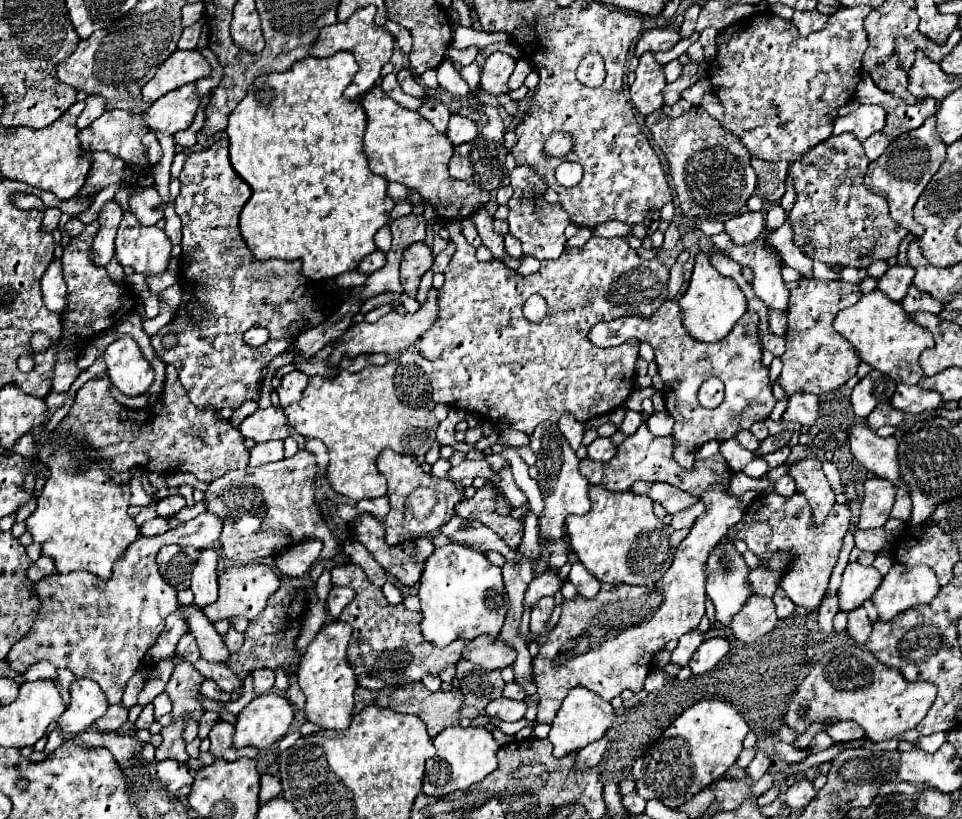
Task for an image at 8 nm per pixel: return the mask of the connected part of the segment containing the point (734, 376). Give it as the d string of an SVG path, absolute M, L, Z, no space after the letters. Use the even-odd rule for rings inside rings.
M667 299L663 305L653 313L653 317L621 317L613 321L597 323L589 339L597 347L615 347L625 343L627 339L635 337L639 341L651 343L655 349L655 363L659 367L659 375L663 377L663 397L665 407L675 419L673 427L673 457L679 461L681 467L693 465L693 447L699 447L707 441L725 441L731 439L737 431L749 429L755 421L765 419L771 409L775 407L775 399L769 385L769 371L761 363L761 345L757 337L759 315L755 311L747 311L731 333L717 343L703 343L695 341L683 329L683 319L676 300ZM709 377L717 377L725 385L725 399L717 409L705 409L697 401L697 391L701 383Z

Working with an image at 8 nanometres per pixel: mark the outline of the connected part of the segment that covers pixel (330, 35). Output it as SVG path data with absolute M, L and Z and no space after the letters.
M367 5L367 7L357 9L345 23L335 23L331 27L323 27L319 37L317 37L317 41L315 41L313 53L311 53L313 57L329 57L335 51L359 51L359 49L365 49L365 65L361 63L359 73L355 75L353 83L349 85L349 89L345 89L345 97L347 99L357 99L357 97L361 97L365 91L369 91L375 85L375 81L377 81L377 77L381 73L381 67L389 61L391 51L393 51L391 33L385 27L375 25L373 17L375 17L375 7Z

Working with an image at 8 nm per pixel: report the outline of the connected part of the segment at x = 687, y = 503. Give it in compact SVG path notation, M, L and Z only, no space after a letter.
M637 481L631 487L631 491L637 493L637 495L647 495L653 501L659 501L669 515L675 515L675 513L679 513L683 509L689 509L689 507L693 507L699 501L697 497L693 497L689 493L683 493L681 489L675 489L673 485L667 485L667 483Z

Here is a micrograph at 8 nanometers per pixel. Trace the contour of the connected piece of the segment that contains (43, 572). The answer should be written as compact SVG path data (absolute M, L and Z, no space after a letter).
M41 555L41 557L39 557L37 561L33 561L31 567L27 569L27 577L29 577L31 581L39 581L39 579L43 579L43 577L55 573L55 571L57 571L57 569L55 569L55 563L53 563L49 557Z

